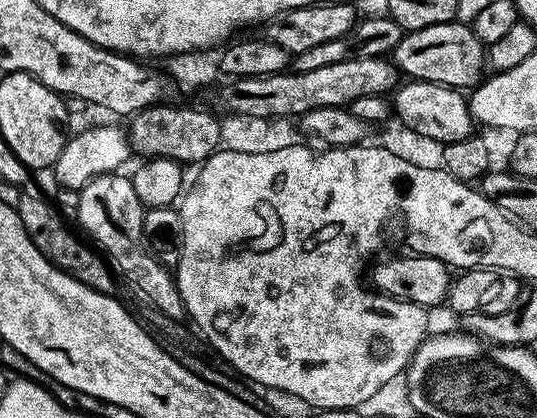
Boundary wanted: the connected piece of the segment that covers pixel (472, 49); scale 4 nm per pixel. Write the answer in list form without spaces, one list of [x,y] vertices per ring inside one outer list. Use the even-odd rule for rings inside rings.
[[[454,20],[427,26],[421,31],[407,32],[395,47],[393,62],[410,79],[469,90],[482,81],[482,68],[487,64],[486,53],[486,47],[477,38],[474,29],[468,23]]]

